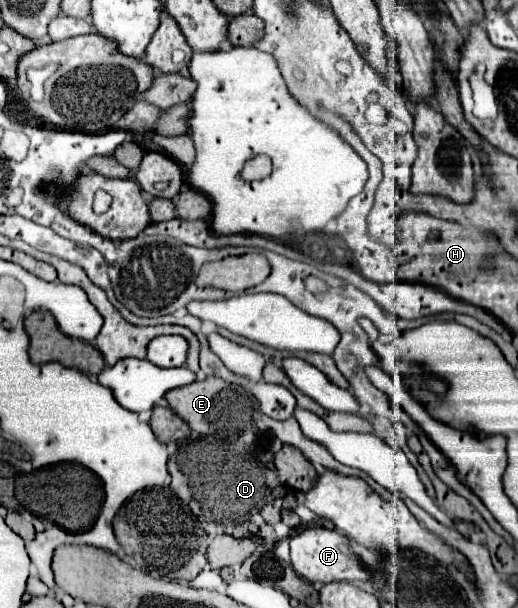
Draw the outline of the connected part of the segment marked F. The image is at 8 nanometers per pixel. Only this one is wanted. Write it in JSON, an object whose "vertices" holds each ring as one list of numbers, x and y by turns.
{"vertices":[[304,528,298,530,294,536,290,536,290,556,292,556,292,568,300,578,306,582,368,582,372,576,360,562,360,558,354,554,354,550,348,544,348,538,326,528]]}

